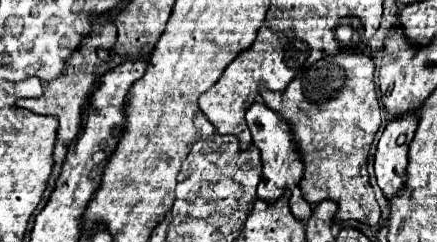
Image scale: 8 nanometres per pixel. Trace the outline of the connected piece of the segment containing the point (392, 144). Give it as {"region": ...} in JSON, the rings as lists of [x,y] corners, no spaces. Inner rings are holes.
{"region":[[[404,113],[392,117],[382,131],[382,137],[376,147],[374,171],[380,189],[386,197],[396,195],[406,181],[406,165],[408,165],[408,145],[414,137],[418,125],[416,113]]]}

